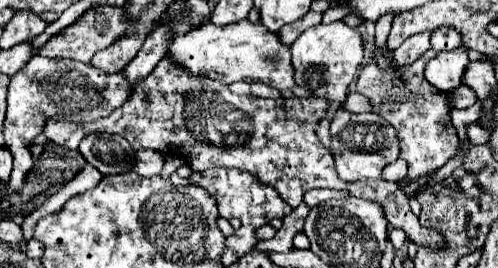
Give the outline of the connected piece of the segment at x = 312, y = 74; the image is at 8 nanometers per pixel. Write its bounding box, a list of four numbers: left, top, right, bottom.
[291,21,363,147]

